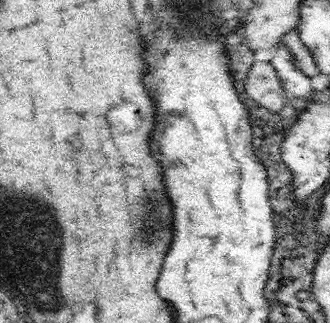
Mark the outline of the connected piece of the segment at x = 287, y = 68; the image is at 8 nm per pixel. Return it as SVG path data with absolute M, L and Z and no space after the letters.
M282 41L278 43L278 49L276 49L276 53L274 53L270 62L276 69L276 73L289 98L311 97L313 89L310 84L310 77L296 65L292 52L288 51Z

